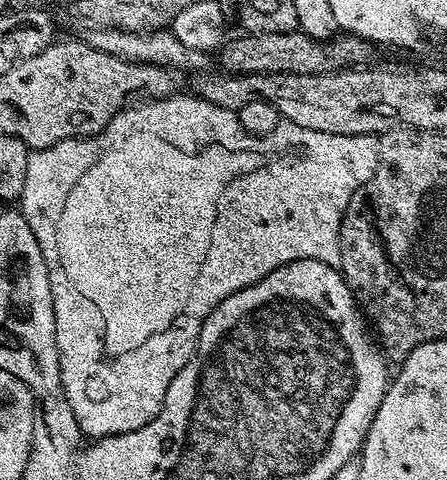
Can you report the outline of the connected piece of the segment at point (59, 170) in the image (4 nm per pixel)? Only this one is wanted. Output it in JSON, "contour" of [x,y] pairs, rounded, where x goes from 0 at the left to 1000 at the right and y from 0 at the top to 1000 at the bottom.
{"contour":[[[396,194],[378,206],[345,206],[306,215],[293,223],[277,225],[266,231],[235,265],[215,281],[181,285],[174,290],[150,290],[136,298],[123,298],[116,306],[105,306],[92,315],[72,315],[63,325],[63,342],[58,344],[58,385],[49,394],[40,417],[43,438],[49,442],[54,460],[67,469],[72,479],[72,496],[85,502],[89,513],[89,538],[107,556],[107,604],[112,608],[112,665],[121,675],[121,723],[130,733],[130,763],[134,767],[134,783],[139,785],[139,802],[148,827],[157,835],[157,844],[170,858],[183,860],[183,896],[199,917],[233,915],[239,906],[271,906],[273,902],[291,902],[318,894],[318,885],[327,885],[358,856],[358,846],[365,844],[371,831],[371,810],[380,810],[380,794],[389,794],[389,785],[407,771],[425,752],[425,744],[438,731],[438,713],[447,700],[452,677],[461,669],[461,660],[470,660],[470,652],[483,646],[483,638],[492,633],[506,619],[515,619],[523,610],[532,610],[541,602],[550,602],[559,594],[568,594],[577,585],[586,585],[604,569],[613,569],[613,560],[622,560],[631,552],[649,552],[669,540],[709,540],[729,552],[758,558],[761,552],[761,471],[765,456],[774,444],[774,427],[783,427],[783,410],[792,410],[792,402],[812,381],[823,381],[832,363],[841,358],[841,346],[850,333],[850,308],[846,304],[843,283],[837,281],[749,281],[747,277],[720,277],[702,269],[676,269],[676,260],[658,260],[642,252],[629,252],[620,267],[602,281],[564,281],[553,275],[535,256],[530,233],[515,227],[497,227],[450,206],[436,194]]]}

